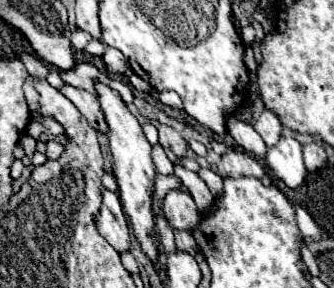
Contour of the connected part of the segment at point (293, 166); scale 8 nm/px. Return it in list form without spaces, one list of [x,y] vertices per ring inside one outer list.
[[[281,137],[279,143],[267,151],[265,163],[275,173],[275,177],[291,189],[299,187],[307,175],[307,169],[303,165],[301,143],[293,137]]]

